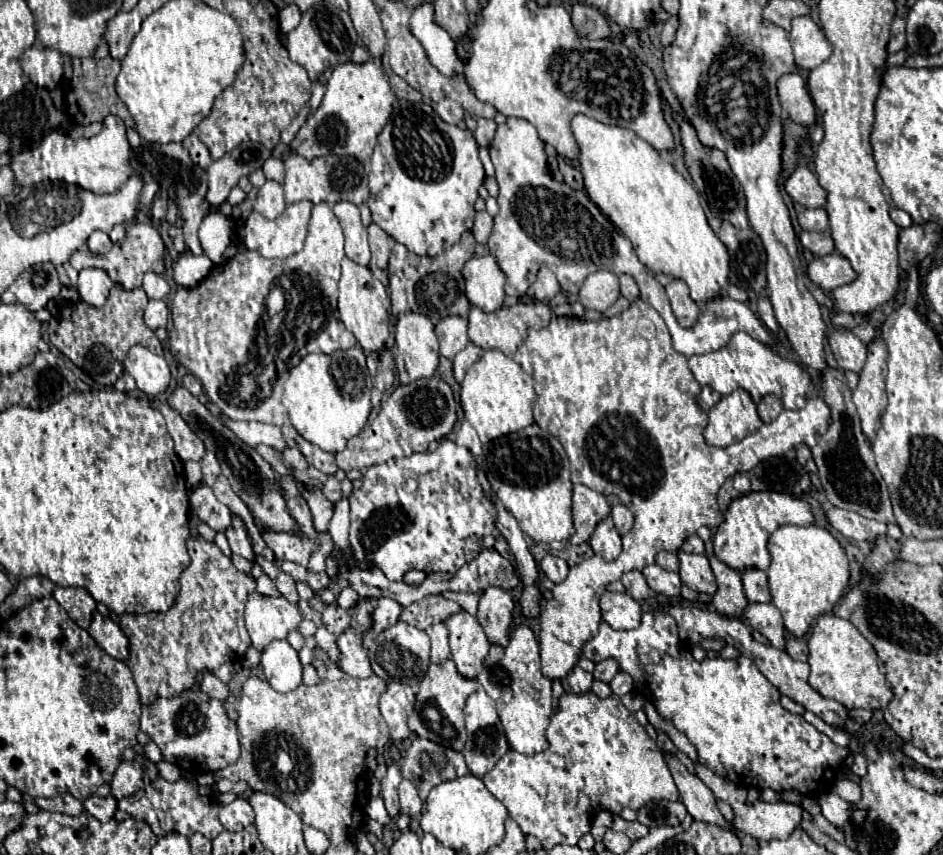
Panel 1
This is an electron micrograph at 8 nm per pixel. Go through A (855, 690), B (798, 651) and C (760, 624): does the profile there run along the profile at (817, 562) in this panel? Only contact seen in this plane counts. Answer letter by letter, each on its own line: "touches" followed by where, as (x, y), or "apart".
A: touches (817, 619)
B: touches (796, 636)
C: touches (780, 615)

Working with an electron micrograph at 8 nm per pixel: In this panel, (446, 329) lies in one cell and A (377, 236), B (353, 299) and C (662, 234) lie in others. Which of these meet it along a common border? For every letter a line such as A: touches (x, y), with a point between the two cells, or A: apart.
A: apart
B: apart
C: apart

